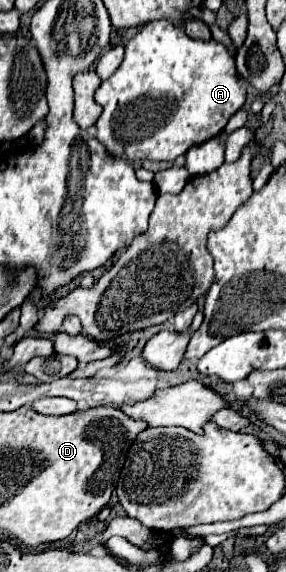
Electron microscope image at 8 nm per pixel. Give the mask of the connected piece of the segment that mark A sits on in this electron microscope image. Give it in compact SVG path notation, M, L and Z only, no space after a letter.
M166 20L150 22L138 30L138 34L126 44L126 54L118 70L100 84L96 90L96 102L102 104L104 112L96 122L98 140L116 158L130 158L134 162L142 160L176 160L186 154L192 146L202 144L218 136L228 118L242 108L246 100L246 82L236 78L234 58L228 50L210 40L198 42L186 36L182 28Z

